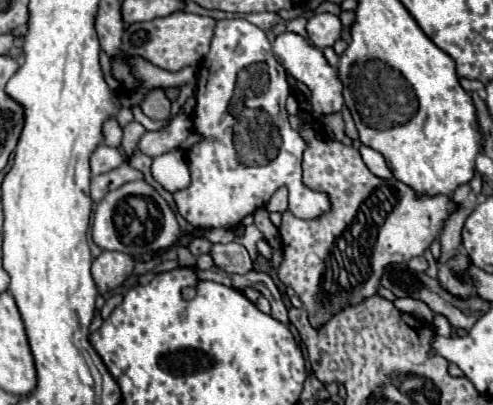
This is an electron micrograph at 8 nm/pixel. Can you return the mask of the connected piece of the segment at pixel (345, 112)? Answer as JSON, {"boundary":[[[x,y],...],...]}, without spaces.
{"boundary":[[[344,106],[341,110],[341,113],[343,115],[343,120],[345,123],[346,135],[350,137],[352,140],[358,139],[358,132],[355,128],[355,124],[353,122],[349,109],[346,106]]]}

